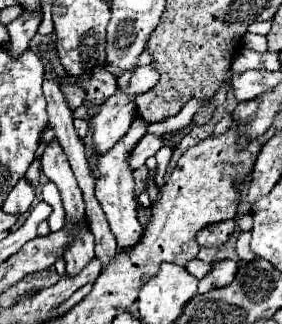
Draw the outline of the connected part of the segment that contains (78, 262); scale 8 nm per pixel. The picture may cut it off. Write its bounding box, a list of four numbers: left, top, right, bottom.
[64,226,94,276]

